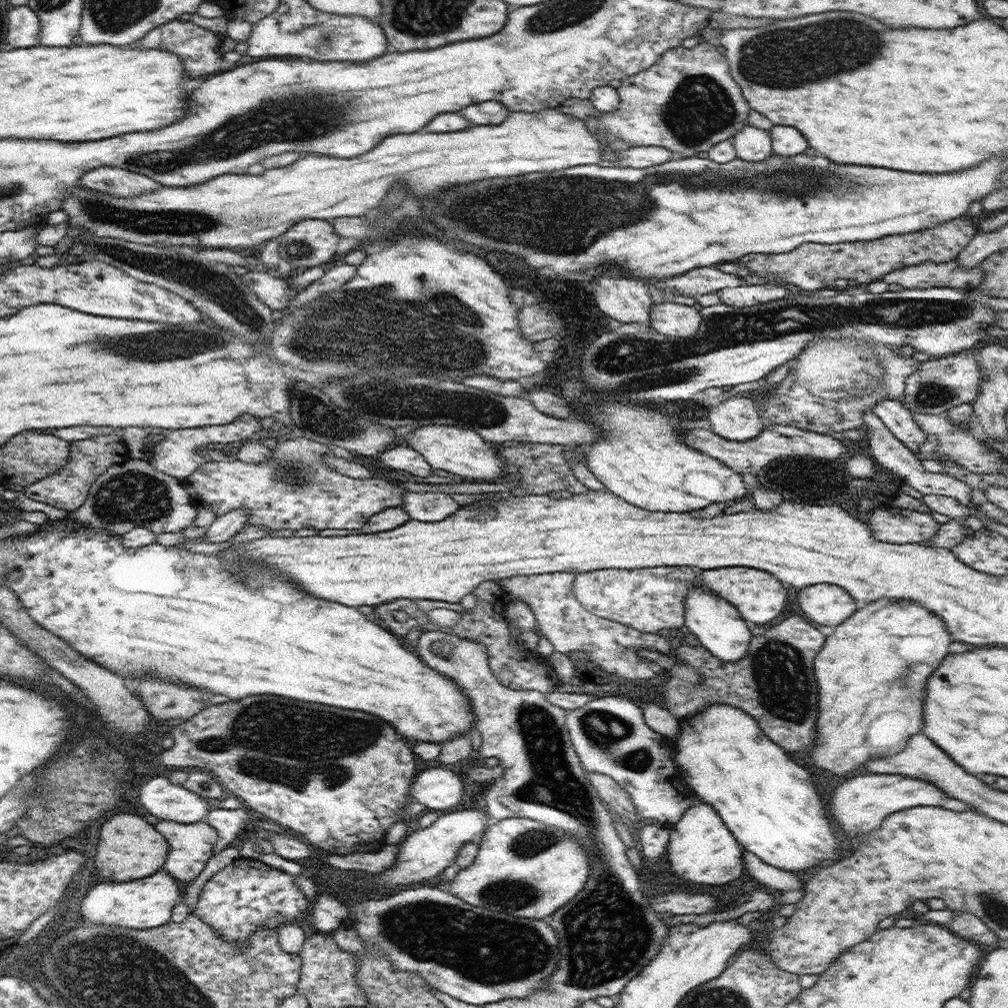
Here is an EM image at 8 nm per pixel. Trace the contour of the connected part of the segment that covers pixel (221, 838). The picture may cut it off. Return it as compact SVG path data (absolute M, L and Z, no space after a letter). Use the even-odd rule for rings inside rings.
M242 807L234 810L218 808L208 811L204 820L218 833L212 856L218 854L237 838L238 832L244 830L244 826L251 821L251 818L249 810Z

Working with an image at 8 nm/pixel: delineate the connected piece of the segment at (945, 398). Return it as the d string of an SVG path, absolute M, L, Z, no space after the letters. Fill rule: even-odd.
M960 351L943 357L931 357L907 376L904 403L913 413L945 415L950 408L973 403L980 392L982 380L984 380L984 373L975 354Z

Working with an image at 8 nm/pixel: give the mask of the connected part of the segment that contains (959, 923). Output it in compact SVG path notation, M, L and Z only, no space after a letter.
M954 912L954 918L947 925L947 928L950 928L952 932L964 937L968 941L977 944L986 944L986 946L996 944L999 939L996 933L986 926L986 923L968 912L962 912L962 914Z

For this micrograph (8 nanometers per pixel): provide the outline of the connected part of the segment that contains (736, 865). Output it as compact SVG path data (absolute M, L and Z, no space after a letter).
M701 801L686 810L684 816L670 830L667 850L672 872L680 880L696 884L726 884L740 878L742 870L745 869L742 846L728 830L722 818L716 814L716 810Z

